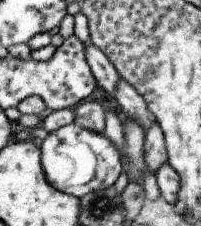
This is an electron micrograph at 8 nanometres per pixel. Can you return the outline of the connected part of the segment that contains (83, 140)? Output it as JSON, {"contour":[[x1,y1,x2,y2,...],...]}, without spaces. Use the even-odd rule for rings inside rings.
{"contour":[[67,124,50,132,39,146,40,164,45,181,57,191,76,197,106,190,123,171,114,145,102,134]]}

